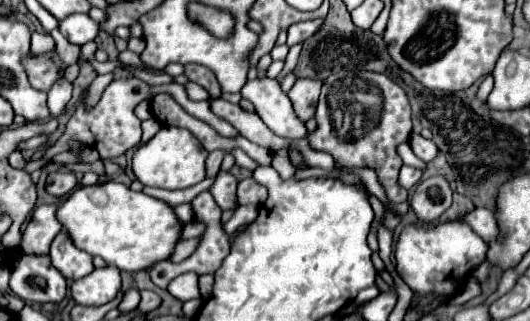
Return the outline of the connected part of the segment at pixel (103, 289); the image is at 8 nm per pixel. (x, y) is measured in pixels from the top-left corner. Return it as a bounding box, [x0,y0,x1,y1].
[72,265,120,305]

